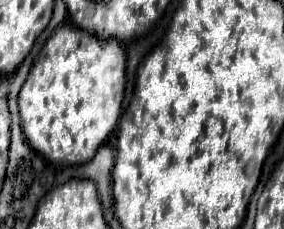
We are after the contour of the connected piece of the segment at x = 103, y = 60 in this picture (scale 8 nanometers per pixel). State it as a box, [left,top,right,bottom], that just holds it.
[19,25,125,165]

